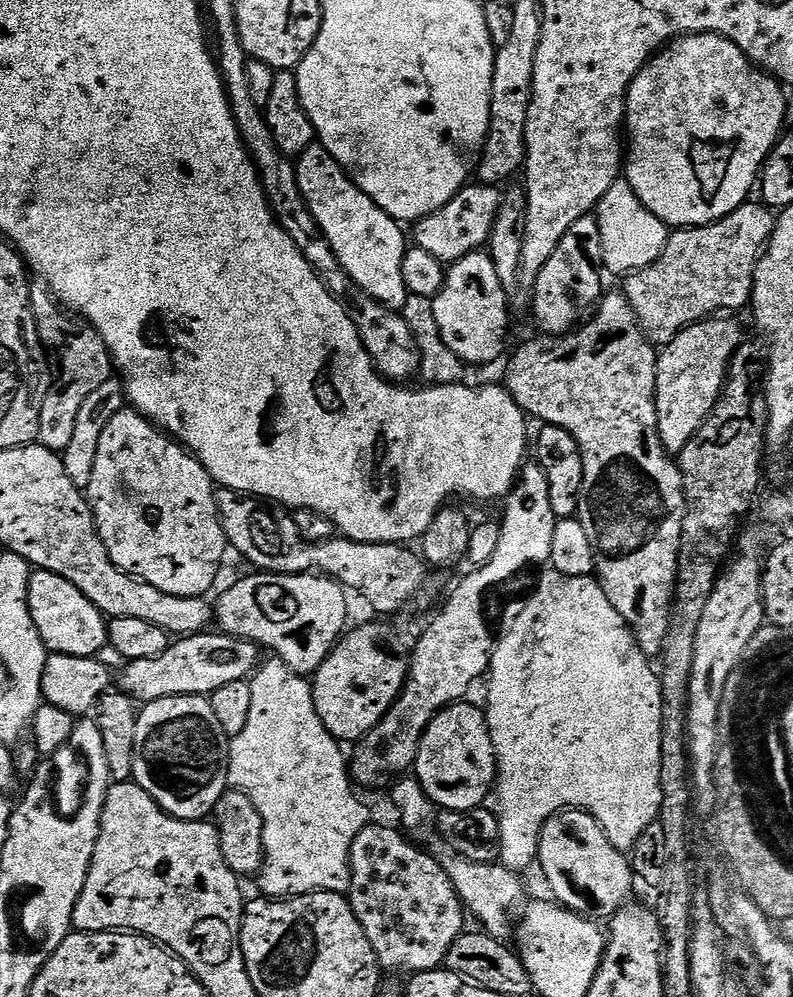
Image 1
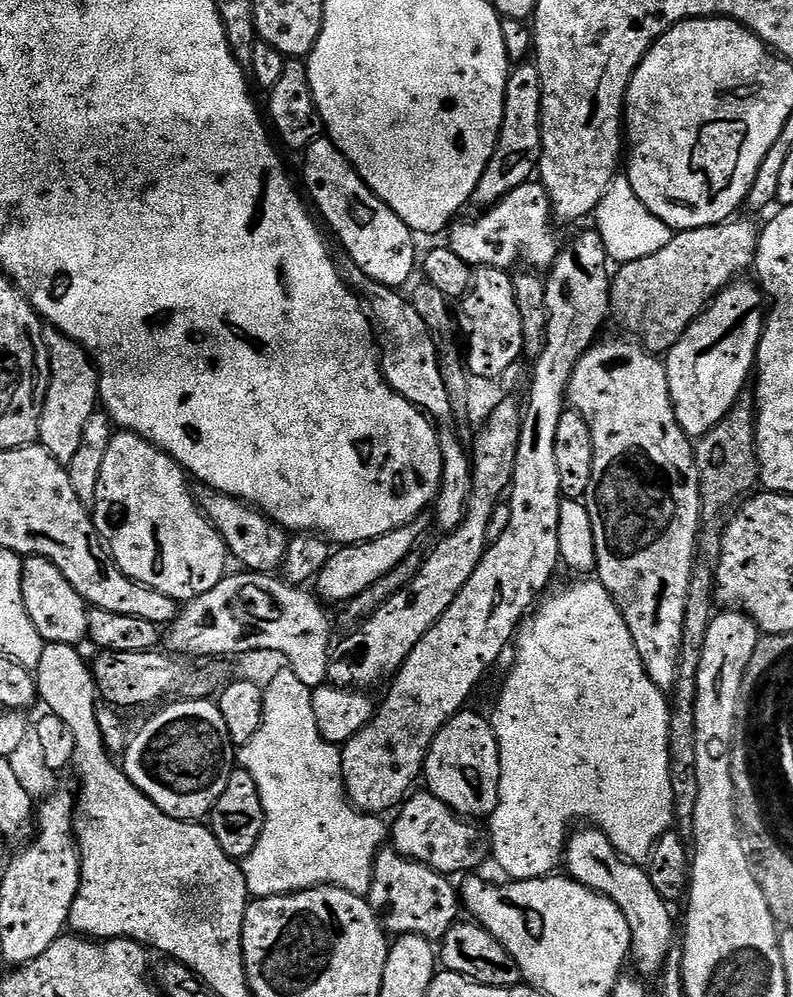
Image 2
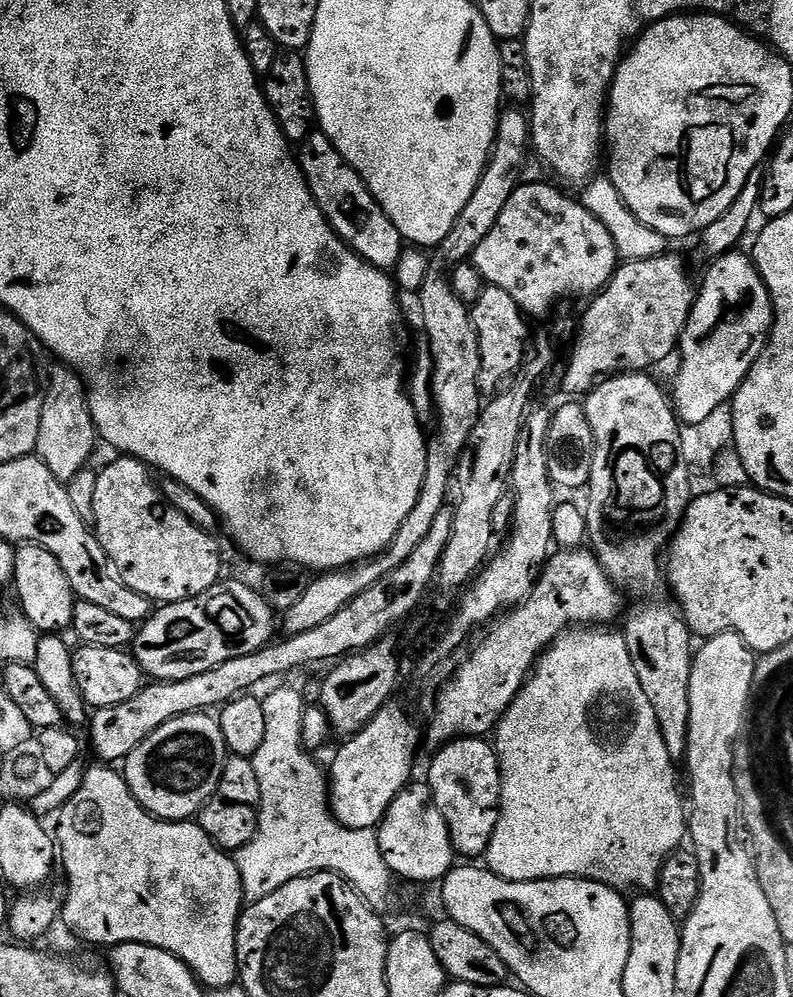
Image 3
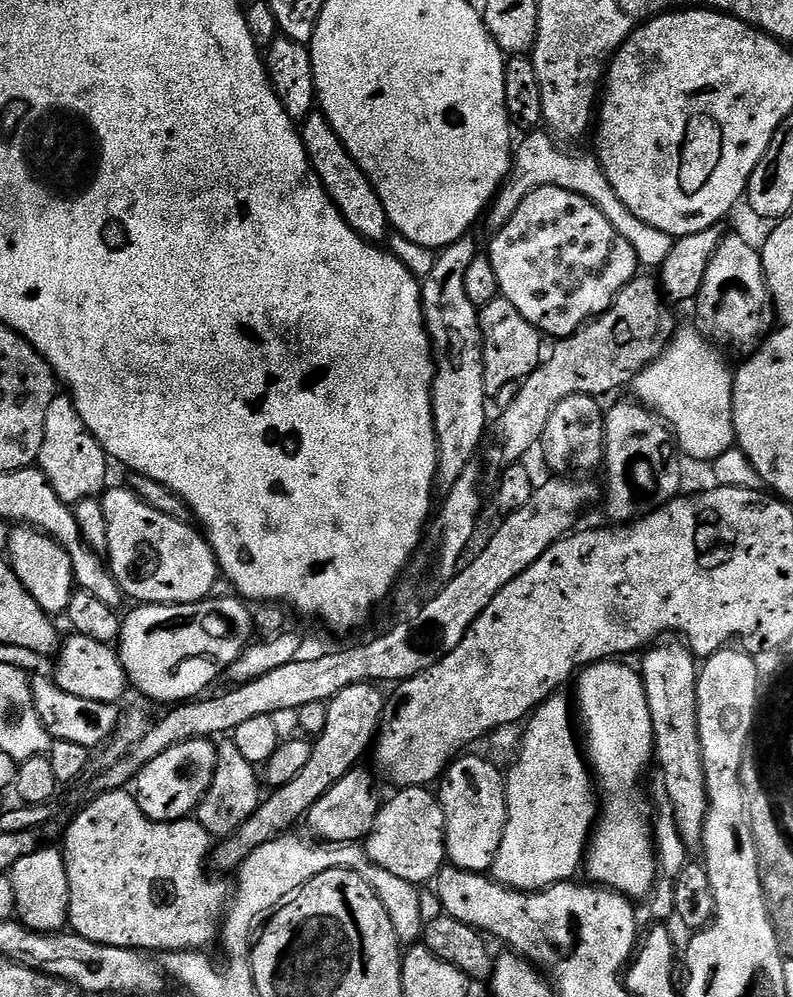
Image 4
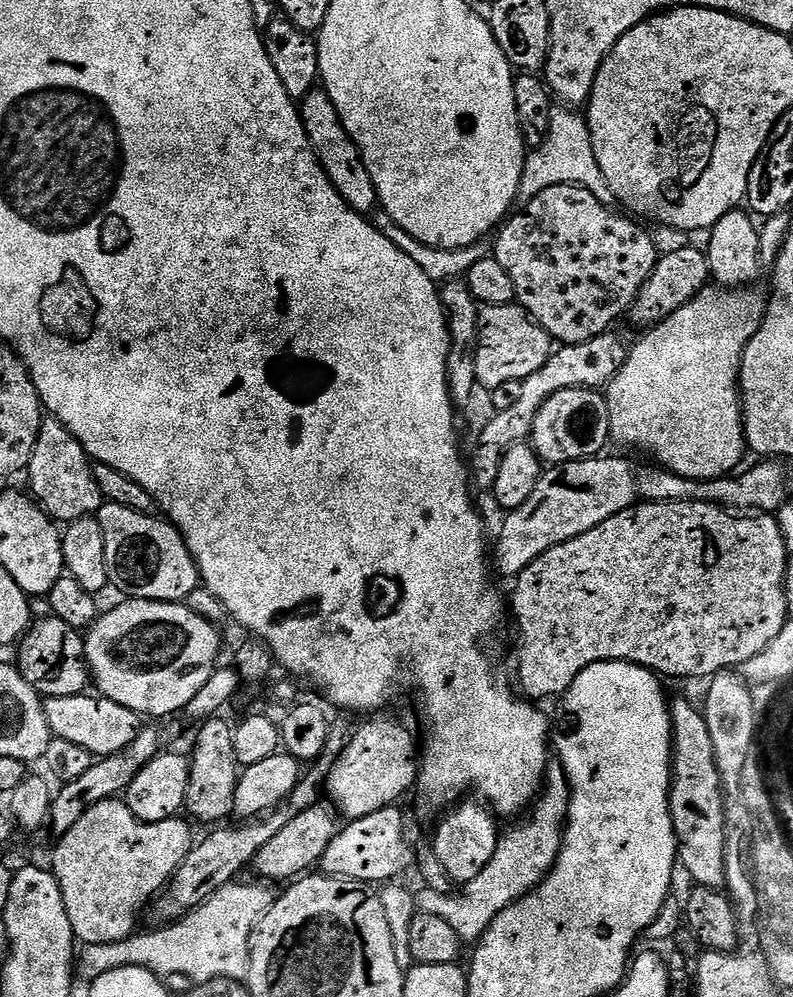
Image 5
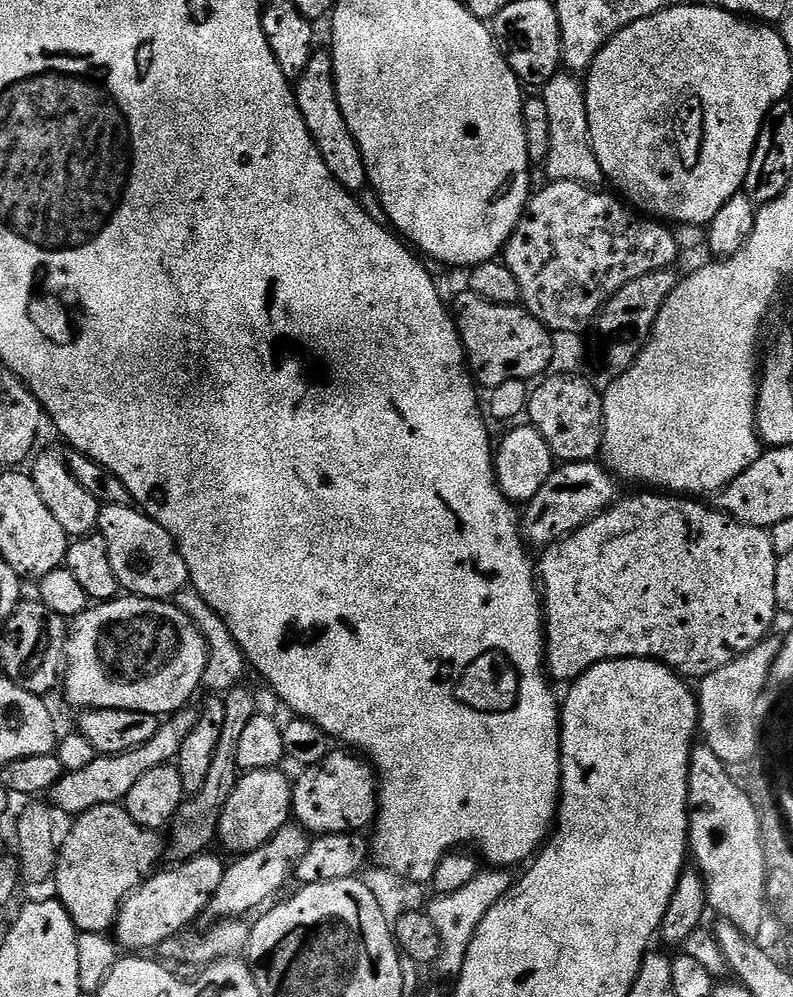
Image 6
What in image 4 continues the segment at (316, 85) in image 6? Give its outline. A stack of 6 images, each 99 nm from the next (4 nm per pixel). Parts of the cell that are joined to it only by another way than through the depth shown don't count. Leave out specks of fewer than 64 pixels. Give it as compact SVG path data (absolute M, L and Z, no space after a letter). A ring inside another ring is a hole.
M313 111L311 116L306 117L299 125L300 137L306 146L306 154L312 163L312 169L318 174L326 194L338 206L342 218L352 227L364 240L373 242L383 241L383 236L387 237L390 232L388 215L374 190L374 186L362 174L358 162L354 162L352 155L342 146L338 134L334 134L334 126L324 116L323 112Z

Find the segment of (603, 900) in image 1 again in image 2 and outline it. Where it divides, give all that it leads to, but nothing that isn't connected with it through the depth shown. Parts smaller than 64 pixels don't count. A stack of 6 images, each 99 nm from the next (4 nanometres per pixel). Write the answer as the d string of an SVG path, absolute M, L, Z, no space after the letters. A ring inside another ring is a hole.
M588 826L583 830L569 835L562 852L563 867L568 867L567 875L573 880L618 906L632 935L631 959L636 959L636 968L642 975L655 977L674 942L672 912L668 909L671 907L654 890L647 871L639 863L625 860L597 829Z

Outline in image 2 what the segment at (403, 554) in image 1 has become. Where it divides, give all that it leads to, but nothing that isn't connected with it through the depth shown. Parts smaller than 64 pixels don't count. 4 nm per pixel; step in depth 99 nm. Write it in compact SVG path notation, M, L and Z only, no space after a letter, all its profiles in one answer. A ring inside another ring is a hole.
M201 483L195 485L194 495L200 513L222 538L222 542L228 548L229 557L235 563L237 560L247 571L261 574L275 573L283 565L286 546L290 539L289 533L280 525L272 523L259 508L213 488L207 488Z

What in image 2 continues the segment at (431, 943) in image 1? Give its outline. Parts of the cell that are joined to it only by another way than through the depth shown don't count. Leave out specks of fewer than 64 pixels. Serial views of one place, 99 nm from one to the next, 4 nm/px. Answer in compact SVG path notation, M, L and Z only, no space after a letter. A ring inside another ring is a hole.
M385 846L376 854L372 867L372 881L366 897L376 912L385 933L393 937L420 936L422 939L438 942L457 923L458 892L447 876L406 860L395 848Z

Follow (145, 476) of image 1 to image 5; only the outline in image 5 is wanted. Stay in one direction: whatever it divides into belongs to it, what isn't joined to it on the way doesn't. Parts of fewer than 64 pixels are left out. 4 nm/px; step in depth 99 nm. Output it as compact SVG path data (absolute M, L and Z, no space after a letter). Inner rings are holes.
M107 502L102 505L98 513L98 519L102 526L102 534L106 538L106 566L108 567L108 579L111 587L117 588L120 592L125 592L125 597L133 600L162 600L165 602L184 602L187 601L188 596L201 583L200 571L196 569L196 560L190 554L190 550L186 546L186 542L182 538L180 531L168 523L167 519L161 518L159 515L147 516L138 510L130 510L130 506L118 506L117 504L109 504Z

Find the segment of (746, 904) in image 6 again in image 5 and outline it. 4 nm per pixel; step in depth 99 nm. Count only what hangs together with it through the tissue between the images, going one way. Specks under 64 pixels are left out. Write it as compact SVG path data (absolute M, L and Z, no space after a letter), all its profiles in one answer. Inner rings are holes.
M688 700L671 701L672 709L672 789L670 790L670 814L676 831L676 847L678 860L688 871L693 885L701 888L725 887L726 858L728 857L728 827L730 821L726 811L724 787L718 774L718 766L714 758L714 741L710 739L710 726L706 726L706 718L699 707L696 708Z

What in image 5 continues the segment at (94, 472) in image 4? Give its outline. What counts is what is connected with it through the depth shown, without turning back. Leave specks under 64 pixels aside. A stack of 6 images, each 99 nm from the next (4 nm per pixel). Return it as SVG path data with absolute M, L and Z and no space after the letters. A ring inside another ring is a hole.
M45 419L41 423L38 442L26 469L27 487L36 503L57 522L96 516L106 501L92 473L92 465L93 461L78 438L74 438L74 434L70 434L70 430L62 426L62 422Z

